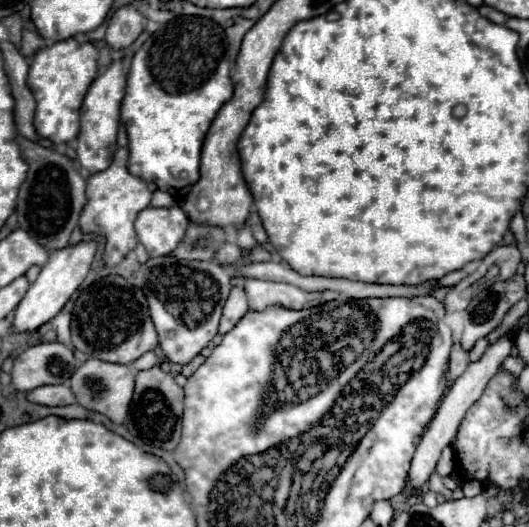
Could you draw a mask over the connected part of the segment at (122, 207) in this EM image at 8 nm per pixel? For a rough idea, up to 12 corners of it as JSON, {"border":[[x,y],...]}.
{"border":[[118,147],[88,177],[80,229],[106,237],[118,265],[138,245],[134,221],[150,205],[146,181]]}

